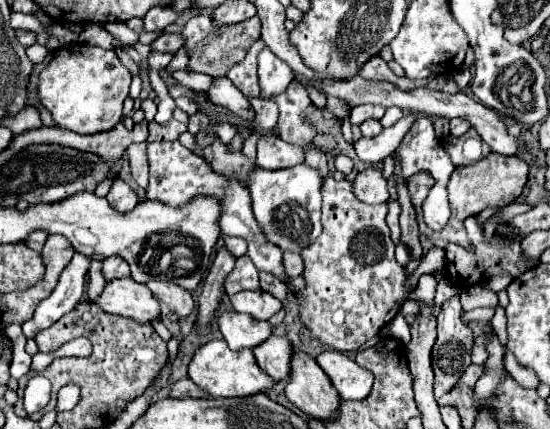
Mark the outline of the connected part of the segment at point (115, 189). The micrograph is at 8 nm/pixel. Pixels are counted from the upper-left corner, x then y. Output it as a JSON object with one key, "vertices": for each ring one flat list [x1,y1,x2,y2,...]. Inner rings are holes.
{"vertices":[[122,178,114,180,114,186,112,186,112,190,110,190,110,194,106,198,108,198,110,206,114,210,118,210,118,212,128,212,128,210,132,210,140,202,136,192]]}

